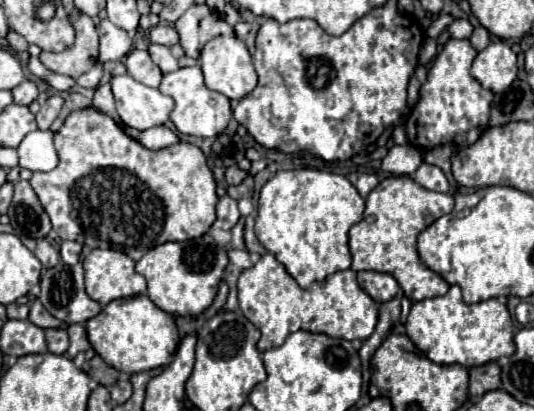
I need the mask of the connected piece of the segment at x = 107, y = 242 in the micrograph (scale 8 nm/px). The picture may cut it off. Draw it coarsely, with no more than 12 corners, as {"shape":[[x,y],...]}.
{"shape":[[94,107],[32,175],[52,229],[138,261],[216,221],[192,143],[150,151]]}

